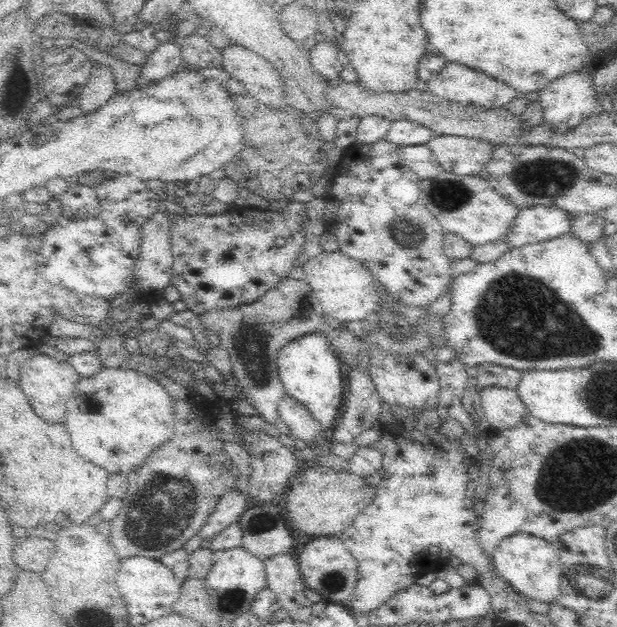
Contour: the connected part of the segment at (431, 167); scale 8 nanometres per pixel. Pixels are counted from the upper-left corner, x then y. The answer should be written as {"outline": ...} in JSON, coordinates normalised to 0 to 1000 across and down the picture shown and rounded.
{"outline":[[[694,230],[645,233],[652,262],[668,270],[682,287],[694,287],[715,274],[712,258]]]}

